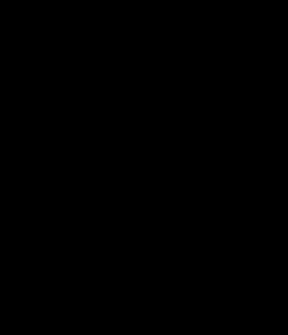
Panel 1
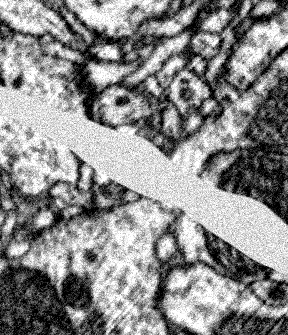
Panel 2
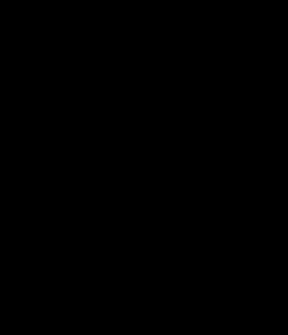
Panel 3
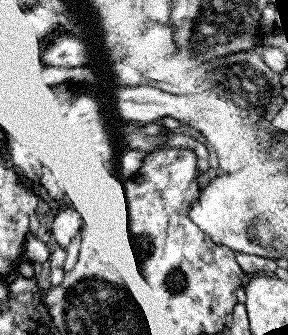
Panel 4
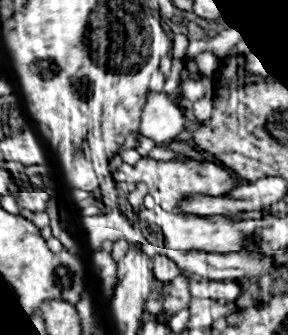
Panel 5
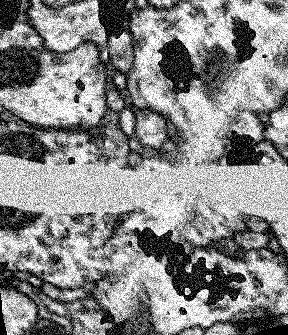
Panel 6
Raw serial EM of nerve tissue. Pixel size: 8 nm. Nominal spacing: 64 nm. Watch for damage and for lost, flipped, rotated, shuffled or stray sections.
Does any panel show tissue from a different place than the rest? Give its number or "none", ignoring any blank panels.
6

